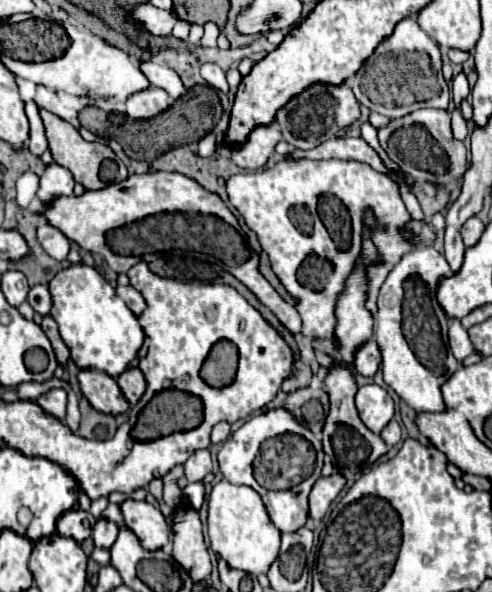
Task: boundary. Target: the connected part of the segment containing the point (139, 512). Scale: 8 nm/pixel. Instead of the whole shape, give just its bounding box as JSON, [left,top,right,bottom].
[121,500,169,550]

